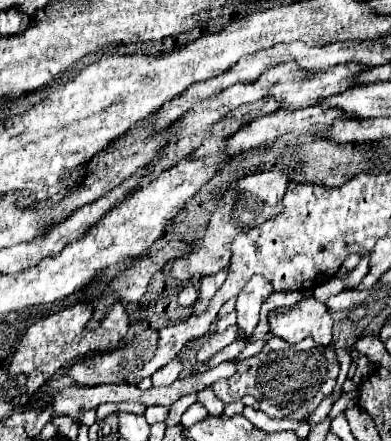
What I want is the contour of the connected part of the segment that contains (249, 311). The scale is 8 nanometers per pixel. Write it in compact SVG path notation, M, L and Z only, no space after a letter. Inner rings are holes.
M253 276L237 296L237 326L251 334L259 322L261 304L273 294L271 282L263 276Z

